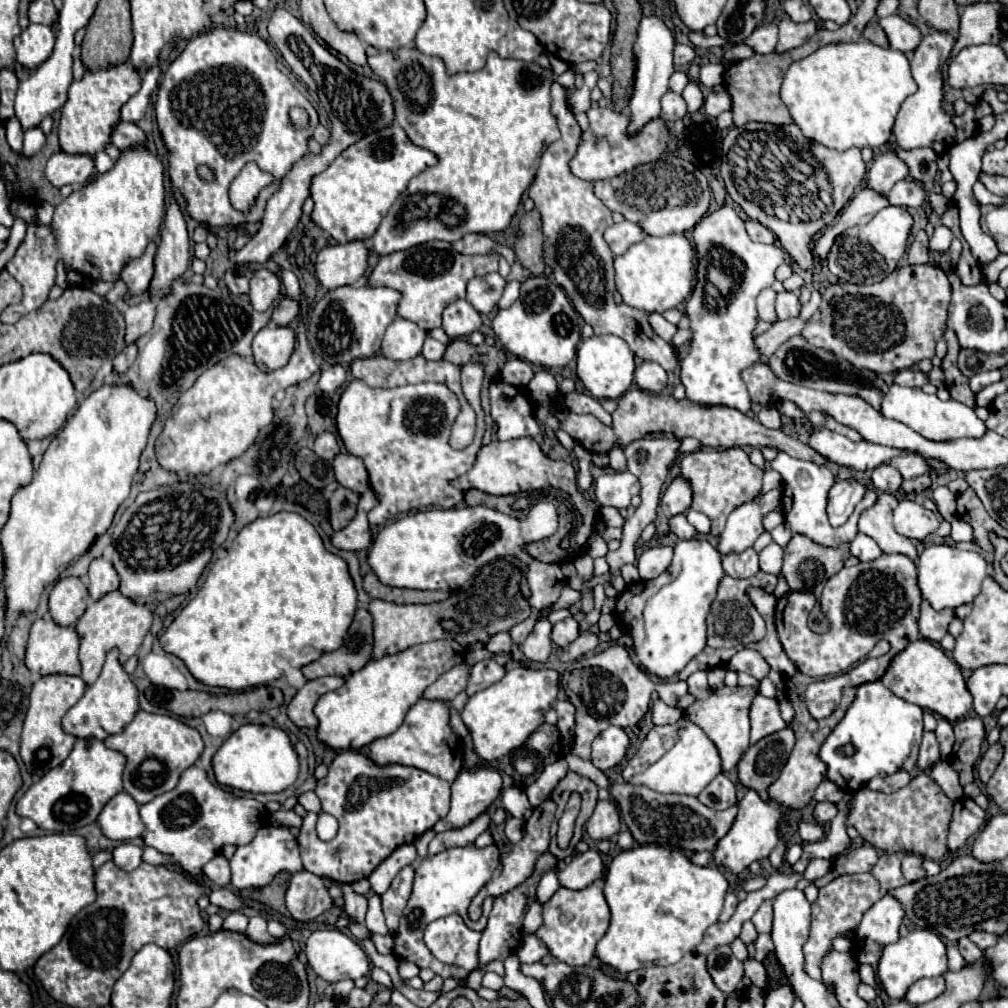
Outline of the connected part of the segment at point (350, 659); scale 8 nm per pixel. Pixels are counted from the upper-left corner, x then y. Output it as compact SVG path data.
M357 608L353 624L341 644L341 648L327 652L319 660L301 668L305 680L315 680L321 676L341 676L347 678L361 670L371 660L373 648L373 628L371 616L365 608Z

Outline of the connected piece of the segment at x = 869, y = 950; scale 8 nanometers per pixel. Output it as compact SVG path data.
M883 896L865 914L855 932L851 954L859 964L871 964L877 968L881 952L887 944L899 940L899 926L905 912L893 896Z

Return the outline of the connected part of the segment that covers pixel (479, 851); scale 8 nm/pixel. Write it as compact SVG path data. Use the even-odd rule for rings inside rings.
M491 844L487 848L475 848L475 846L449 848L435 856L427 856L427 858L419 860L419 864L415 864L413 892L403 910L399 930L393 938L395 940L393 954L399 956L401 960L415 962L419 968L431 968L435 974L439 974L443 978L465 978L469 972L465 972L459 966L447 966L429 952L429 948L423 944L423 930L429 922L433 922L441 916L447 916L447 914L459 914L461 918L465 918L467 926L485 928L493 900L487 900L487 904L483 904L483 916L475 922L469 918L467 908L469 908L473 896L481 890L481 886L485 886L487 880L493 876L493 870L497 868L497 864L499 864L499 850L495 844Z

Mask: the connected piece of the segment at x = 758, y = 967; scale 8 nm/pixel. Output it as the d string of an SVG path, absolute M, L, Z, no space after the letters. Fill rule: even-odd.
M746 960L744 962L744 973L753 986L765 990L767 988L766 970L762 964L757 960Z

